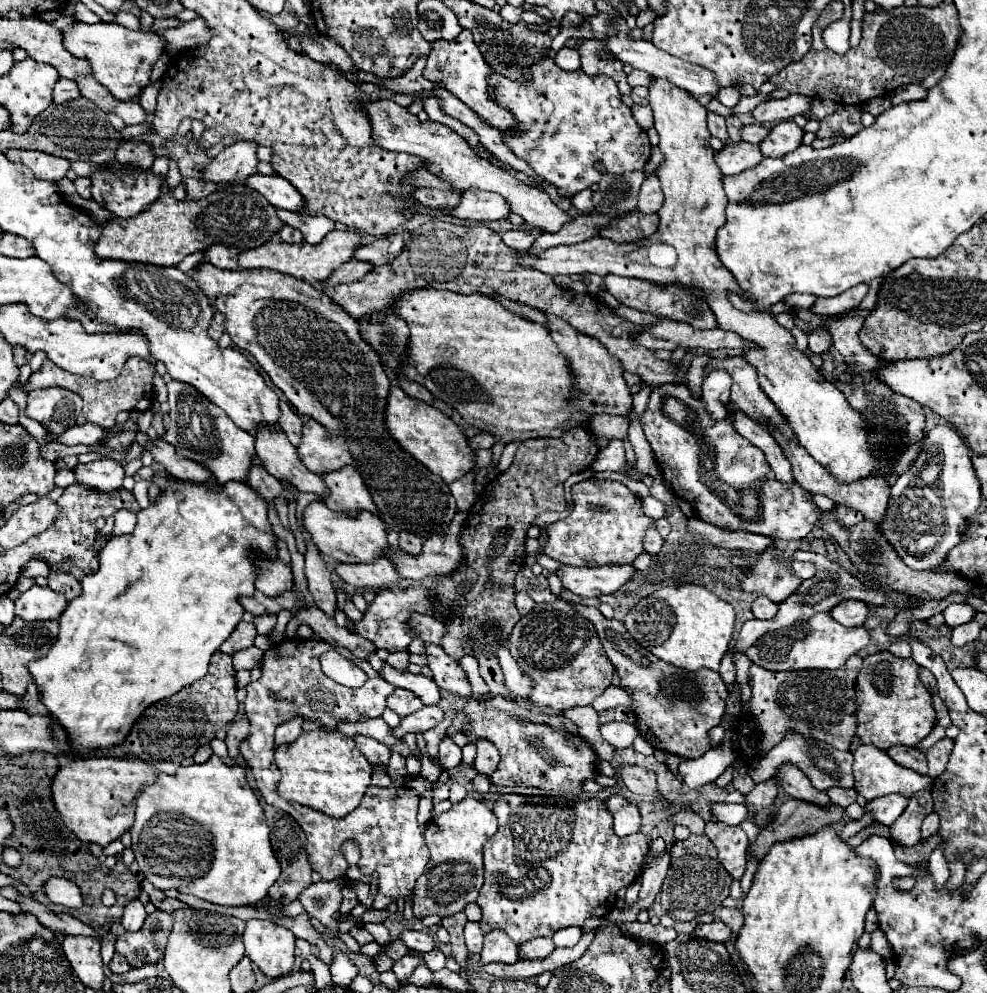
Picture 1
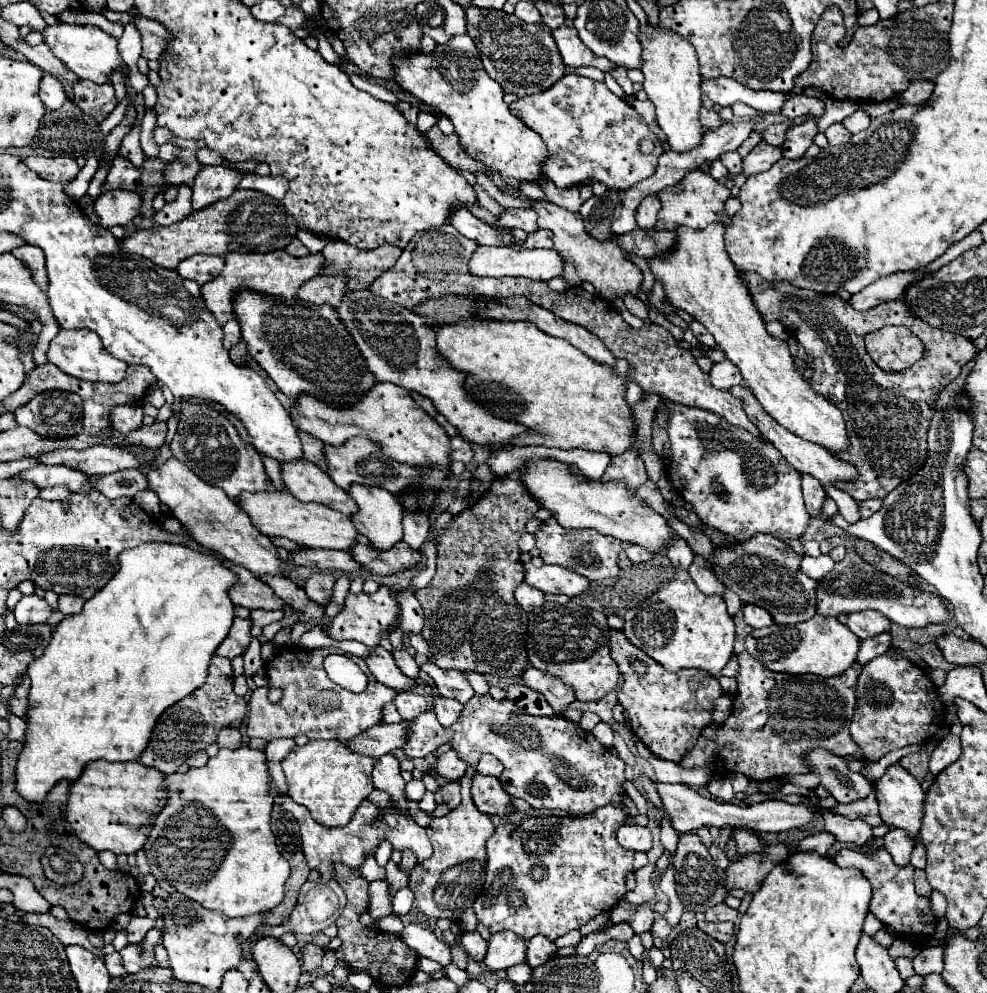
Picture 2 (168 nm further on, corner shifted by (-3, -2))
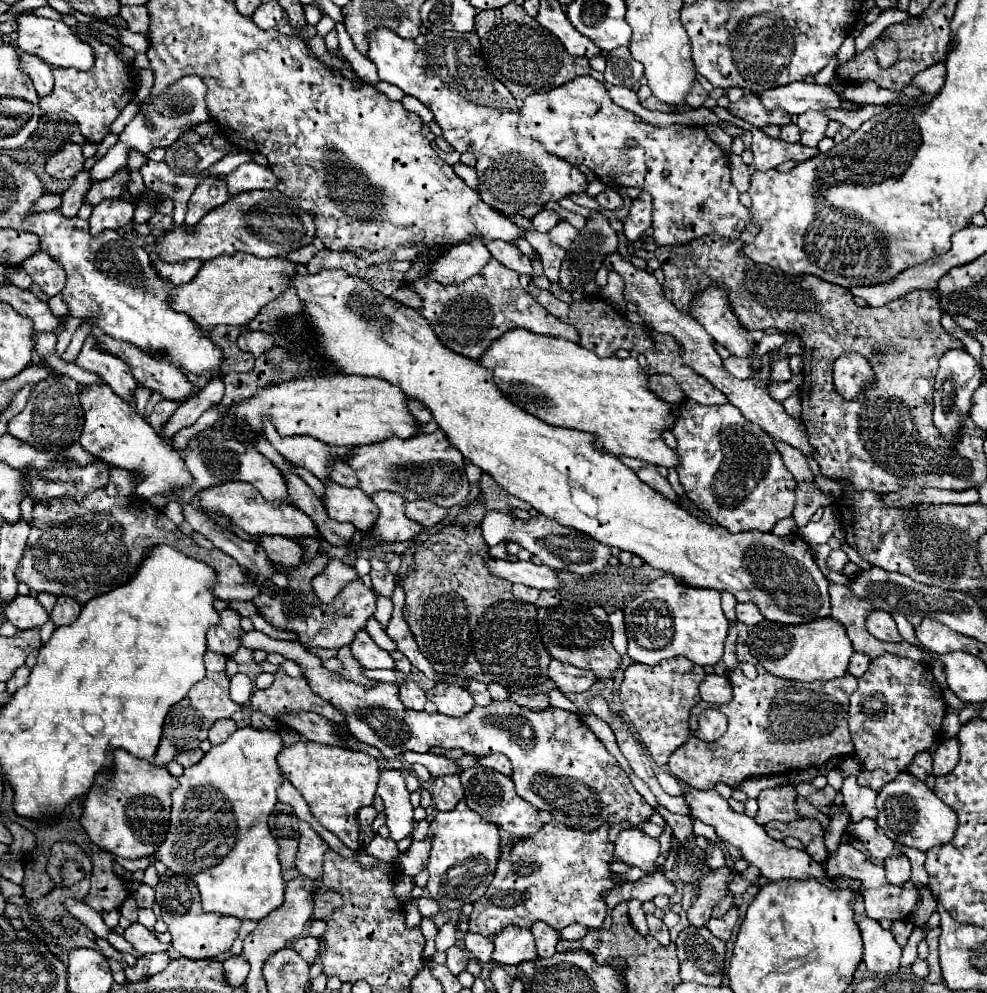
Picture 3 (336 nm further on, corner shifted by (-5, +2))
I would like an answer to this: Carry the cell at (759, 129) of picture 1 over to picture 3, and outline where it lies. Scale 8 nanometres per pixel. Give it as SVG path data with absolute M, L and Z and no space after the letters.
M788 123L780 129L780 139L788 141L788 143L798 143L800 135L798 135L798 125L796 123Z

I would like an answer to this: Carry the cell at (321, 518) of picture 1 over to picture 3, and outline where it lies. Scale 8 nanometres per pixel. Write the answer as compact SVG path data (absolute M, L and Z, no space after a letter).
M230 481L224 485L216 485L210 489L200 491L200 505L204 509L210 509L212 513L228 515L240 529L244 529L250 535L284 535L284 537L314 537L320 539L320 531L312 523L312 519L298 509L296 505L290 505L288 501L264 501L256 487L244 483L244 481Z

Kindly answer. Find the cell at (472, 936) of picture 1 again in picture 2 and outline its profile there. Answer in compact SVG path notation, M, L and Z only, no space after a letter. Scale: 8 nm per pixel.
M472 931L472 933L464 933L464 935L462 935L462 947L466 949L466 953L468 953L474 961L482 961L484 955L486 955L488 943L480 937L478 931Z

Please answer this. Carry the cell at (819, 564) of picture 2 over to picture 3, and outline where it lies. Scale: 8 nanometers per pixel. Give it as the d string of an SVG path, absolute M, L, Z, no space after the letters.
M832 551L828 561L826 561L826 569L830 569L830 571L842 571L846 561L848 561L848 557L846 557L844 551Z

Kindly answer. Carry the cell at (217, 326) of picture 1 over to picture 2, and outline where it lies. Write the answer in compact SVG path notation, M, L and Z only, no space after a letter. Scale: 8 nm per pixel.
M236 319L234 321L228 321L222 329L224 329L224 347L226 349L232 349L234 345L240 343L242 333L240 333L240 323Z

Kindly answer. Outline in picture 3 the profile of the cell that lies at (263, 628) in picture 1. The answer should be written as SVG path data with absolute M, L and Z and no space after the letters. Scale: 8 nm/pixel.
M230 601L230 609L236 609L242 617L254 617L256 613L256 605L252 605L252 601Z

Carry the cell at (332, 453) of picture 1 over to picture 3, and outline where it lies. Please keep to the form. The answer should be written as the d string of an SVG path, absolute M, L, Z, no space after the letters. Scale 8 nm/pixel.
M442 429L434 433L418 433L412 439L384 439L372 445L352 447L348 453L348 465L354 469L360 489L368 495L376 491L392 491L406 501L428 499L442 507L454 507L464 503L468 495L468 479L464 475L464 457L450 445Z

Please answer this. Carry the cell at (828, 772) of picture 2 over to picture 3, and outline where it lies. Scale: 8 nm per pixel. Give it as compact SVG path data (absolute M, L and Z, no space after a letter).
M854 775L844 779L844 785L842 785L840 793L844 795L844 805L848 805L848 809L850 809L850 819L852 821L862 821L864 817L874 819L878 815L878 809L874 805L876 791L858 785Z

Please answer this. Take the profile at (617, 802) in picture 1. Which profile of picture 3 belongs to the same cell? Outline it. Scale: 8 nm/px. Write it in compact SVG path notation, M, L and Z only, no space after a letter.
M636 827L624 829L614 845L614 855L618 861L624 861L632 867L640 867L644 871L652 871L654 861L660 855L660 843L654 839L648 841L648 835Z

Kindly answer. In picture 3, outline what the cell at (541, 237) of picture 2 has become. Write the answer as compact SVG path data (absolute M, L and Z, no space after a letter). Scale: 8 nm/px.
M560 221L556 227L552 227L552 229L548 231L550 241L552 241L554 245L564 247L564 249L568 249L568 247L570 247L570 243L574 241L574 237L576 237L576 235L578 235L578 229L574 229L568 221Z

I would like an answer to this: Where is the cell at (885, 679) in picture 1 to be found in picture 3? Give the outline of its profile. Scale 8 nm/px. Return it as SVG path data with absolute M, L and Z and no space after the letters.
M880 655L870 661L868 671L858 679L848 715L852 743L862 761L858 783L880 791L900 771L906 771L916 753L928 749L938 739L946 705L942 689L926 665L898 655Z

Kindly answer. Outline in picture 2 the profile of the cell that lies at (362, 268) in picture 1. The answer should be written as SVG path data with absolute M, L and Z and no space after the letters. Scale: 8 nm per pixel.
M312 277L308 279L296 293L296 299L308 301L312 305L330 305L336 307L342 301L342 293L346 293L344 277Z

